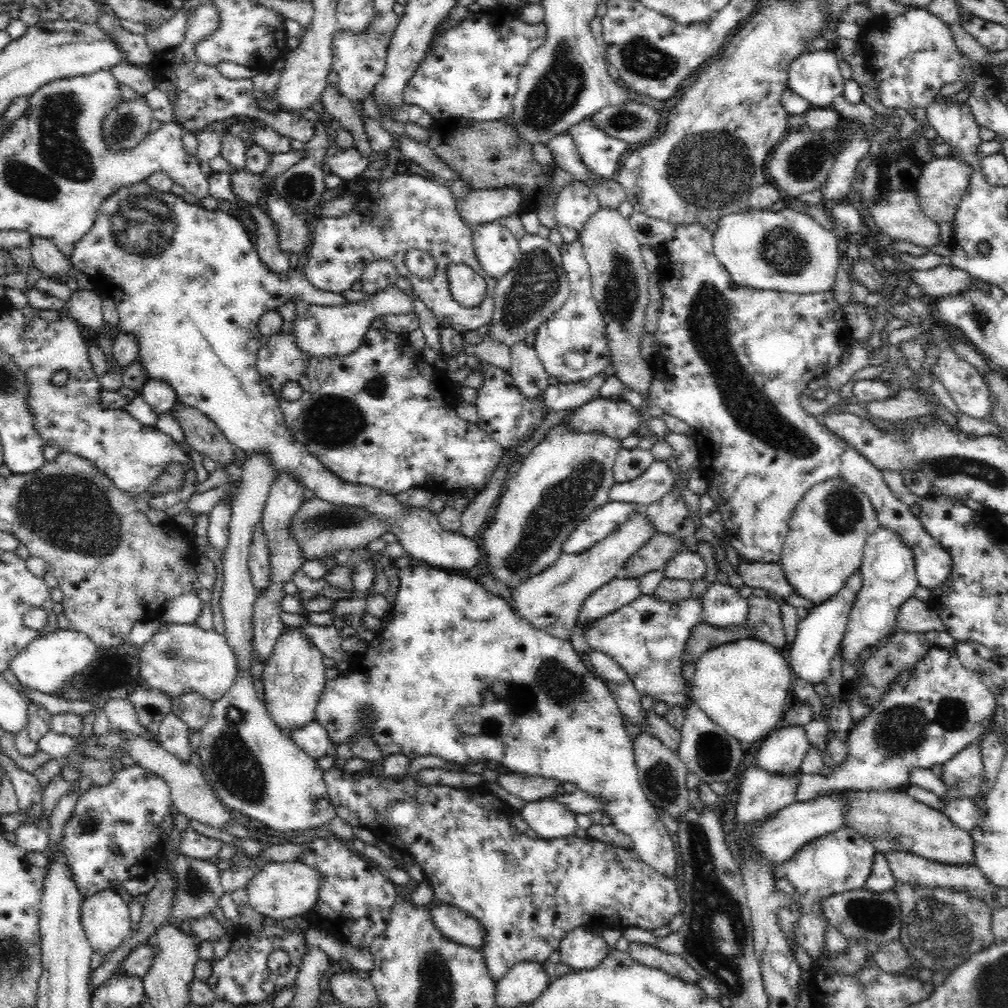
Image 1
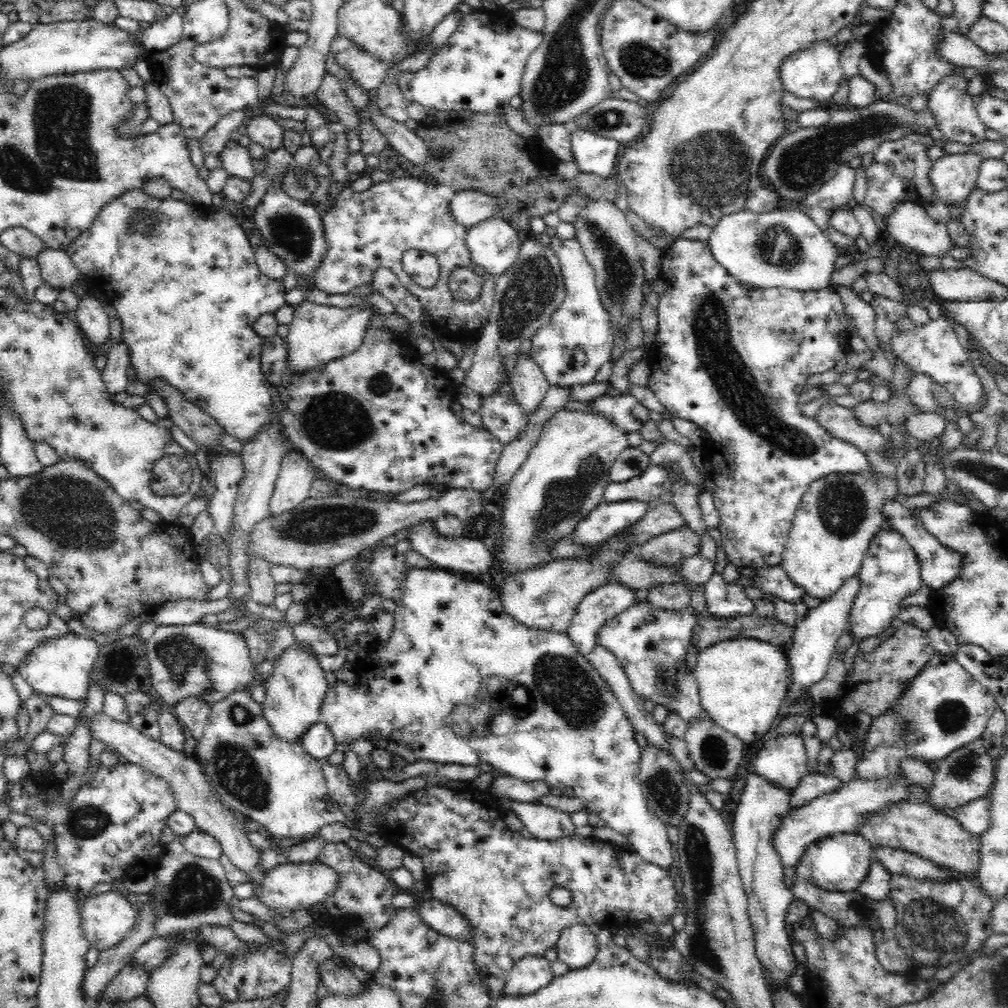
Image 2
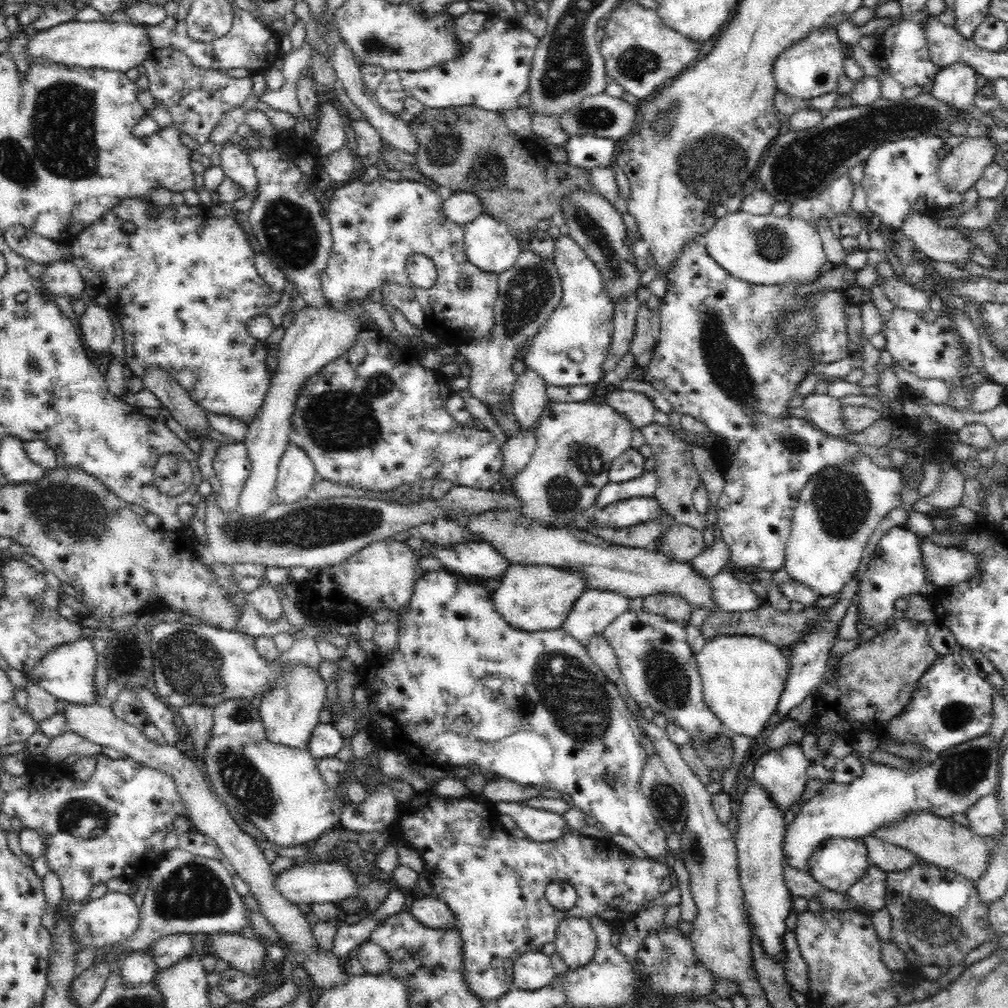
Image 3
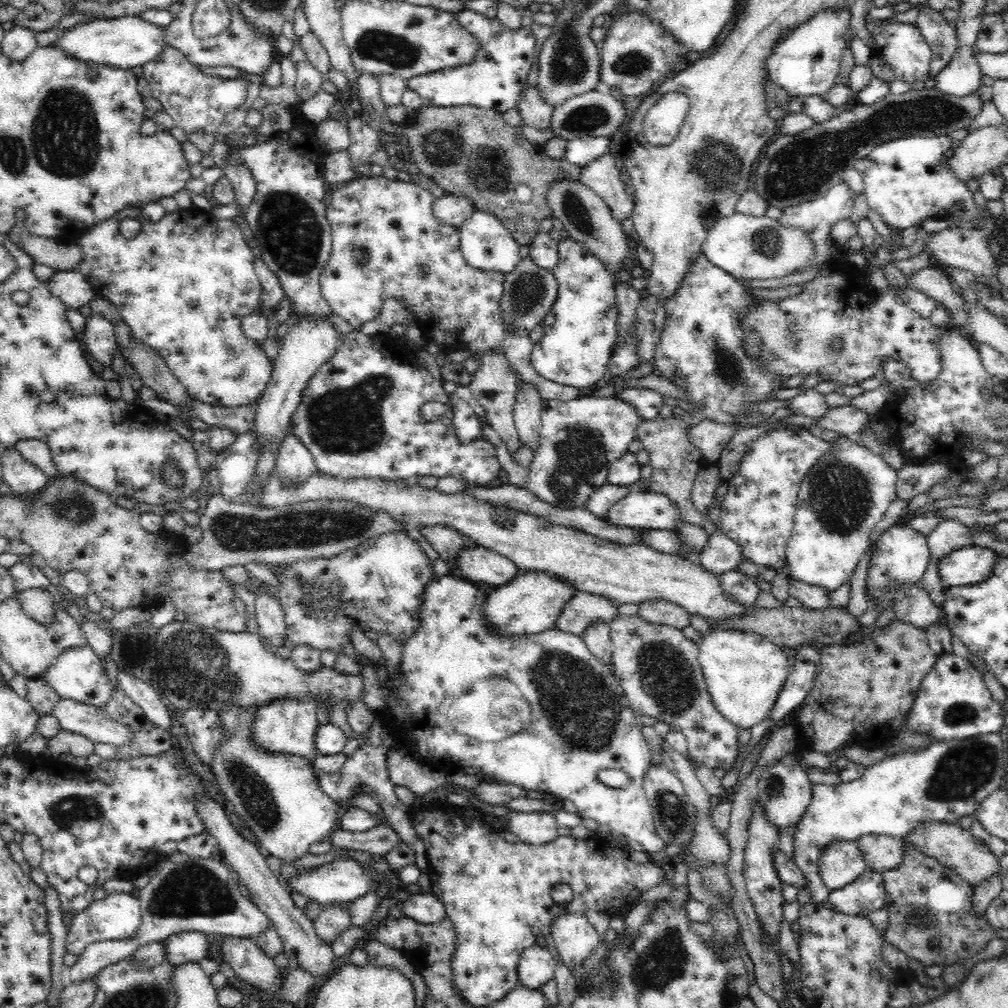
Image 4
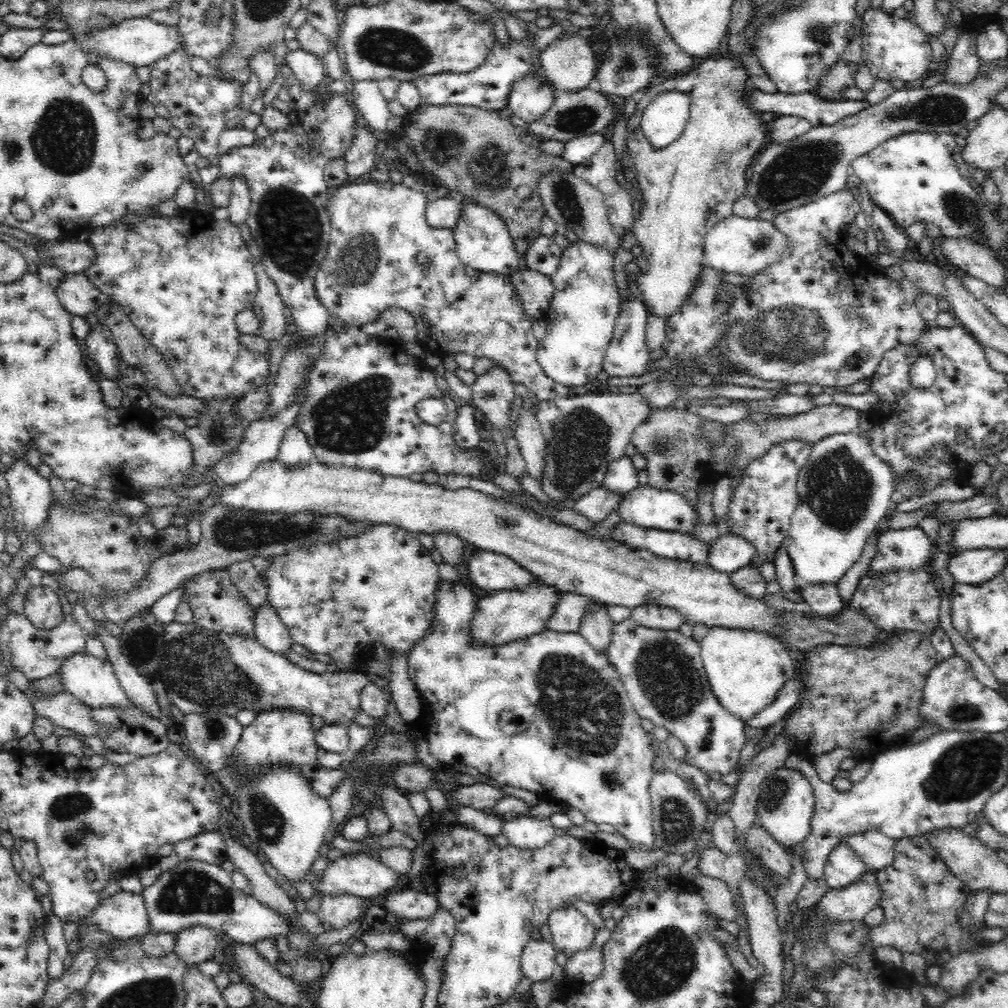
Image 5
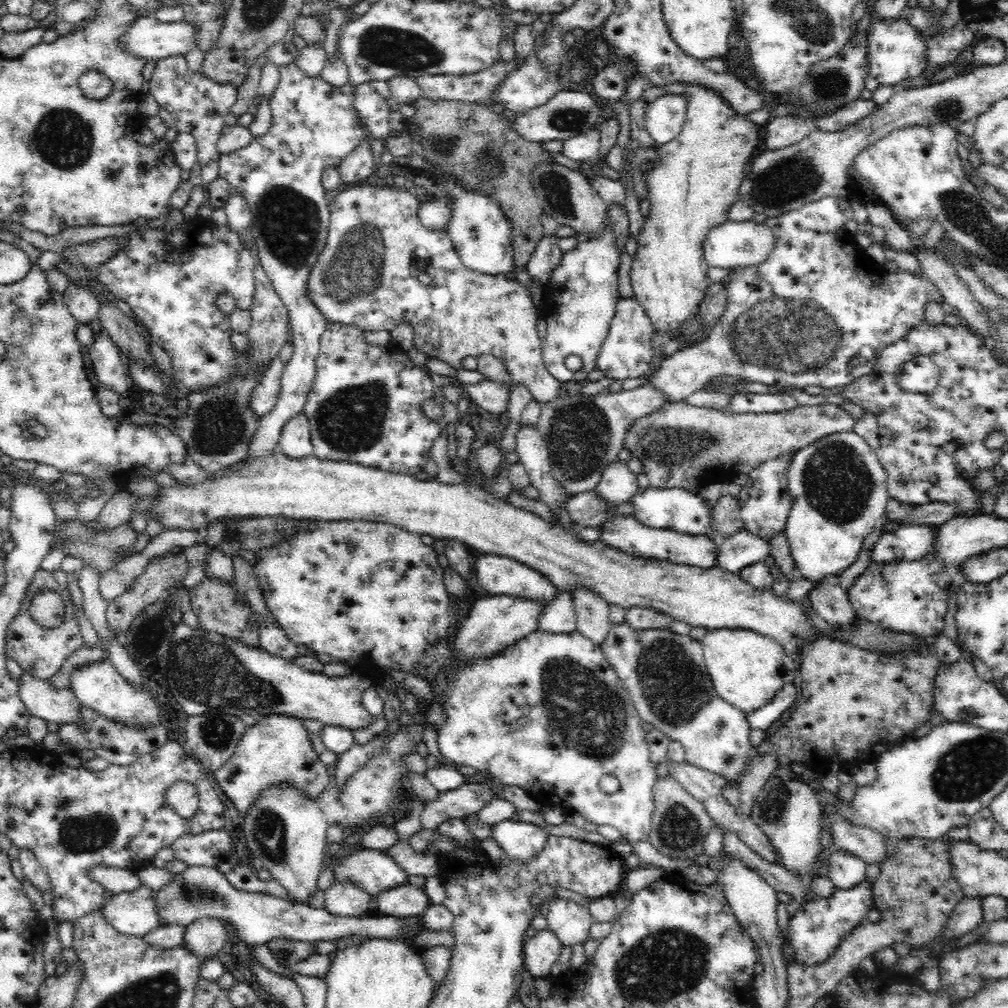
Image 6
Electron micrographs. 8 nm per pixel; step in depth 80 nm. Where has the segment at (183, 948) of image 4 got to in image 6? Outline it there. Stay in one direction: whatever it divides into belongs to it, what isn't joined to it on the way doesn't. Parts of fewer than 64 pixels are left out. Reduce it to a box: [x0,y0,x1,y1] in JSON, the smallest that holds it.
[182,919,228,960]

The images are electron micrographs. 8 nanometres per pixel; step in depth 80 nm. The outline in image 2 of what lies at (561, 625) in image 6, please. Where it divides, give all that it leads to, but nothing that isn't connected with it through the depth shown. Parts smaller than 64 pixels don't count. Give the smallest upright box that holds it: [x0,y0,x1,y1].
[567,582,636,658]

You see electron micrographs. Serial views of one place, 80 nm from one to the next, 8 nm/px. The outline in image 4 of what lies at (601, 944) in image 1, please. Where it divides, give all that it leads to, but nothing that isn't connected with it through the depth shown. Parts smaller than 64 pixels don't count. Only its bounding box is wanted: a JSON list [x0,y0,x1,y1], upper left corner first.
[551,912,600,970]

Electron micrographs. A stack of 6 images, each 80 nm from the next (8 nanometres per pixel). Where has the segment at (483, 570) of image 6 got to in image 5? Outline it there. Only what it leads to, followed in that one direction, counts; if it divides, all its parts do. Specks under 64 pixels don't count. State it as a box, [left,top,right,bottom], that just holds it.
[467,551,535,592]

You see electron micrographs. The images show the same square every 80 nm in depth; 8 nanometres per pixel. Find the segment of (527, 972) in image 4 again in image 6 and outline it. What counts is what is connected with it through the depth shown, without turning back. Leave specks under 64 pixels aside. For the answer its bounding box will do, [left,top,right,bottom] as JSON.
[523,929,560,979]

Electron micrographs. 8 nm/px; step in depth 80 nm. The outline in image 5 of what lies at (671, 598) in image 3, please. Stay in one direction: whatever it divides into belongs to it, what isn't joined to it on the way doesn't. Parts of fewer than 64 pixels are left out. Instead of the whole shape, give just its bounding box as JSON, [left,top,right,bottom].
[631,604,687,631]

